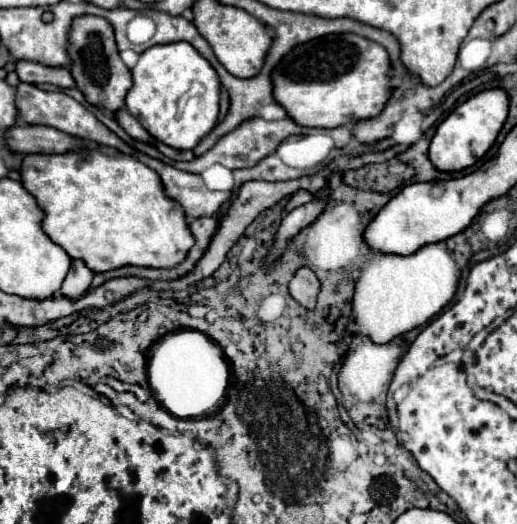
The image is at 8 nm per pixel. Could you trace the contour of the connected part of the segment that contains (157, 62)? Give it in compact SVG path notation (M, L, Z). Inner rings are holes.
M189 42L147 48L131 74L133 88L127 92L125 106L155 140L177 150L193 150L219 122L221 82L213 66Z

